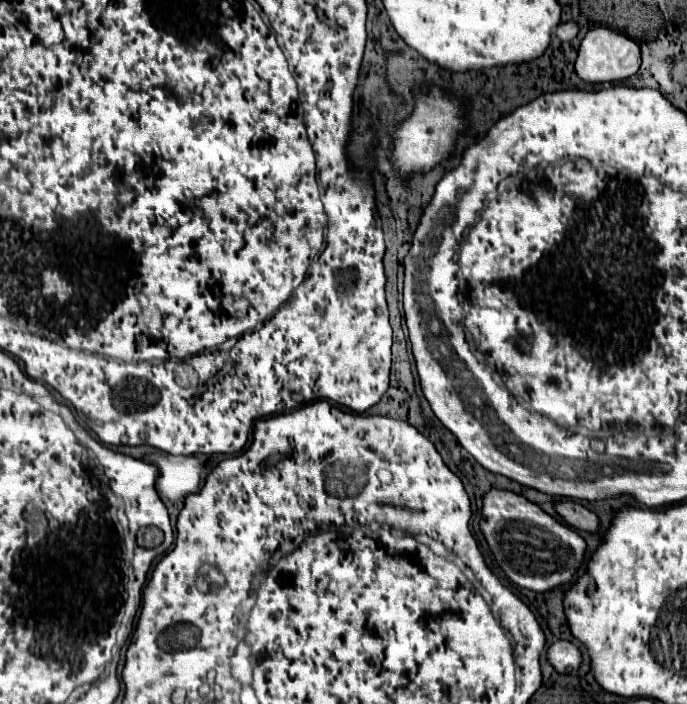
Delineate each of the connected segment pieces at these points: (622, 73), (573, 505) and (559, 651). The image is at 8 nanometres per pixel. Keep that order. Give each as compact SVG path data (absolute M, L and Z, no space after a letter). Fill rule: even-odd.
M596 27L586 33L580 43L578 57L574 63L576 75L586 83L612 83L632 77L640 67L640 47L630 37L610 31L606 27Z
M572 499L554 501L554 509L570 527L584 529L584 531L596 531L598 529L598 517Z
M562 639L554 641L548 647L546 659L558 673L576 673L582 663L582 655L580 655L578 647L572 645L570 641L562 641Z

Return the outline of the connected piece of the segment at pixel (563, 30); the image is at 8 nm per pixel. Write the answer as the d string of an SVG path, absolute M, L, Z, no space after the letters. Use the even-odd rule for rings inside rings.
M562 23L562 25L558 25L558 29L556 29L556 37L560 39L560 41L572 41L574 37L578 35L578 25L576 23Z

